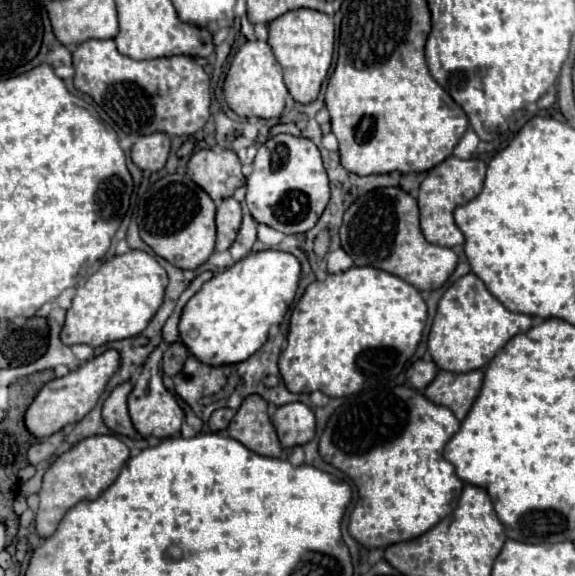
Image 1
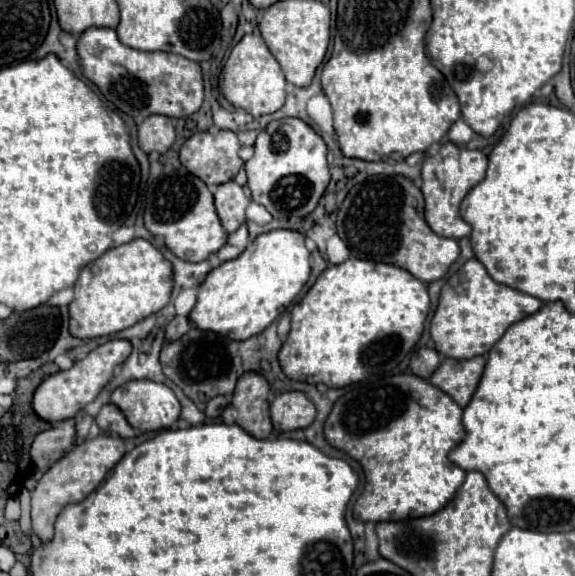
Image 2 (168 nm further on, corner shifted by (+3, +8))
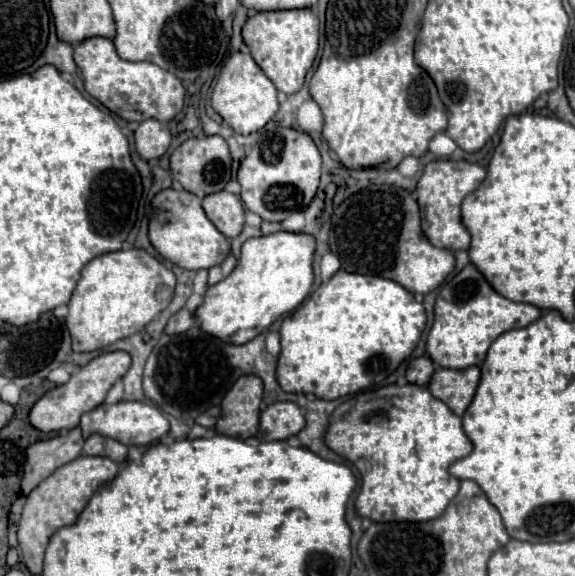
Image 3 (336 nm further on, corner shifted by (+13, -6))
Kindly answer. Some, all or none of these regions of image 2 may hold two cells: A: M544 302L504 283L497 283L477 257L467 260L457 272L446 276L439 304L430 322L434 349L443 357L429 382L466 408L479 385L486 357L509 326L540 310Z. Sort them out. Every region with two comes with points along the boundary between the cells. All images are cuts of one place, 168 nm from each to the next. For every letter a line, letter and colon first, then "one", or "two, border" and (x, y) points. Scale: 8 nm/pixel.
A: two, border (485, 357), (475, 355), (466, 359), (446, 356), (443, 358)

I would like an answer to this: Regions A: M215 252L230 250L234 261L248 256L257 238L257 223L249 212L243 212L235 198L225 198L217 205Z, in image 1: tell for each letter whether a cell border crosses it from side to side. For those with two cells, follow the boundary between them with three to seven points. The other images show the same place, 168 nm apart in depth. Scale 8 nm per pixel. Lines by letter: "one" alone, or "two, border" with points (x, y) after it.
A: two, border (243, 212), (238, 231), (229, 249)

